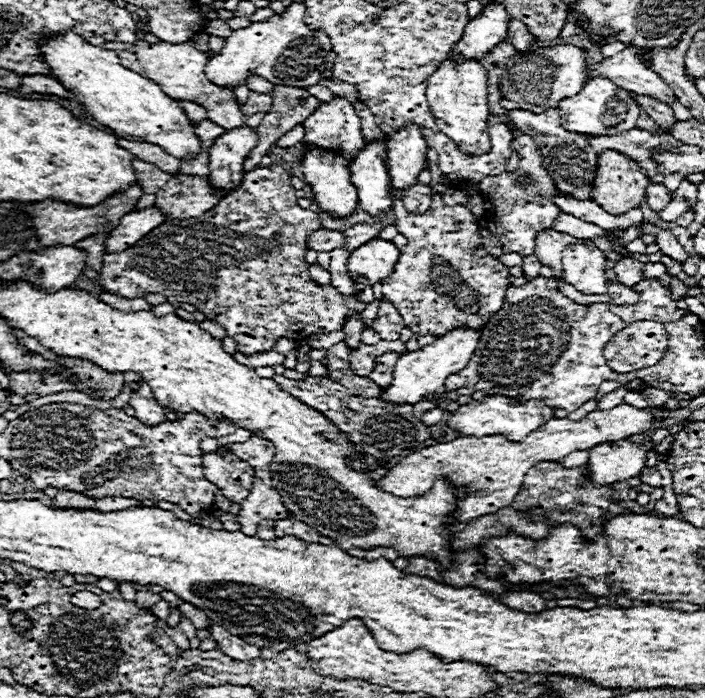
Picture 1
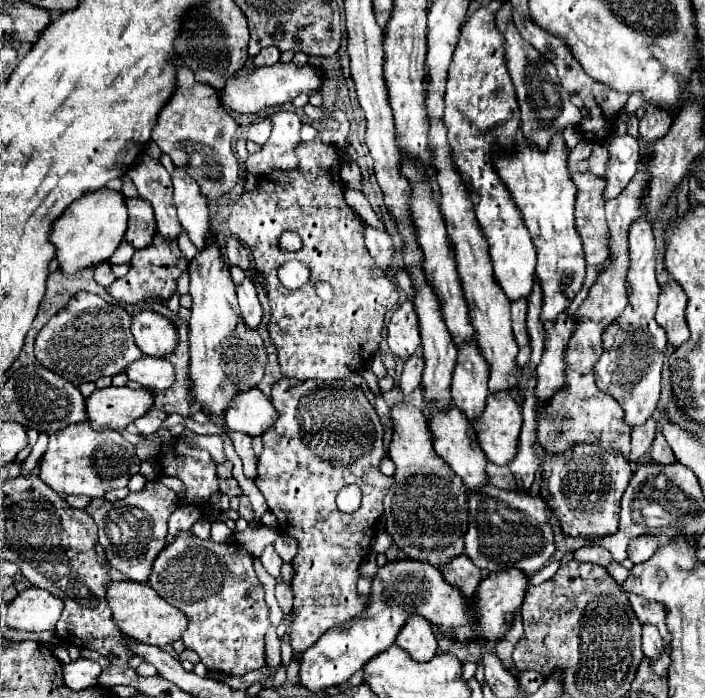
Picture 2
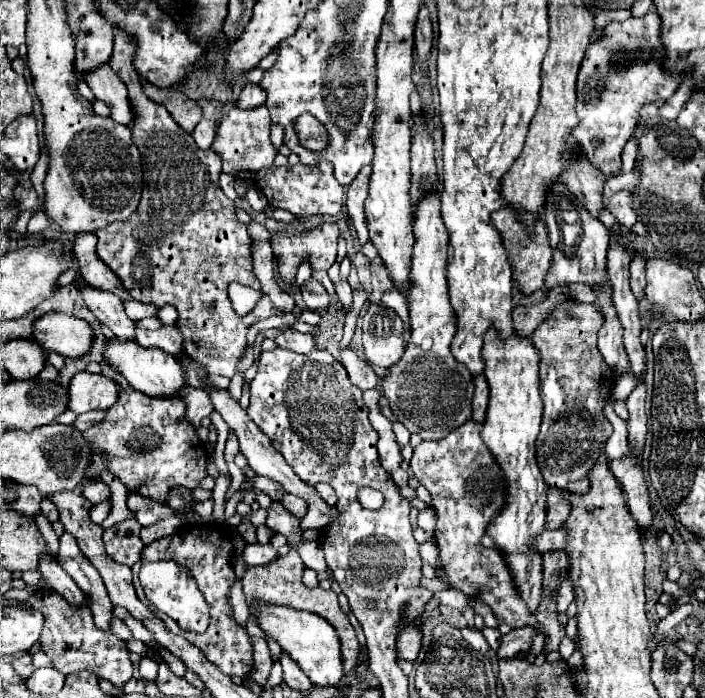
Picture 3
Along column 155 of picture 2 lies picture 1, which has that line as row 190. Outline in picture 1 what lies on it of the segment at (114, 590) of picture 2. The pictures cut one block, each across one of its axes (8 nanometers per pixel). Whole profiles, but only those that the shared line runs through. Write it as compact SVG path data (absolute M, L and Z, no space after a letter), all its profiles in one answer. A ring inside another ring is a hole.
M606 150L598 156L598 168L596 168L596 182L592 184L592 200L602 206L608 214L624 214L632 208L638 208L640 202L644 200L646 194L646 186L650 184L650 180L644 176L644 170L638 168L636 162L632 162L630 158L626 158L624 154L616 152L616 150Z

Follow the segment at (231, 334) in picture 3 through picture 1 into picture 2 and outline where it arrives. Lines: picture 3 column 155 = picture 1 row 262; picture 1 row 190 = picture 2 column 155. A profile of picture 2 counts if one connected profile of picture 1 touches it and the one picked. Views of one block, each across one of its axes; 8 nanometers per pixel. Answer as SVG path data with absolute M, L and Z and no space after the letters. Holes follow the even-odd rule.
M156 232L150 246L146 246L140 252L134 252L134 256L130 260L130 272L122 278L116 278L114 284L110 284L106 288L106 292L114 300L120 300L126 304L138 304L144 300L146 294L154 294L154 296L168 300L174 296L176 280L184 270L186 270L186 258L182 256L176 240L166 240L160 232Z

